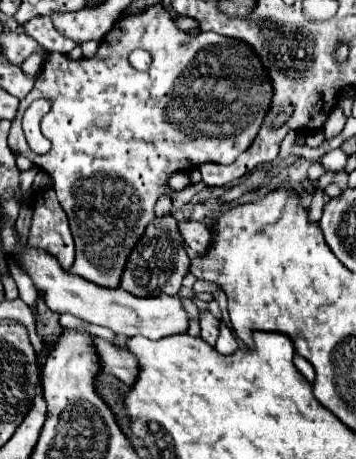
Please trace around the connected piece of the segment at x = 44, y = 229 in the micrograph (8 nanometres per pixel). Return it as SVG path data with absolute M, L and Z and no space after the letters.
M54 189L38 191L34 201L34 219L28 235L28 245L54 253L60 265L68 271L74 263L74 239L68 217L60 207Z

